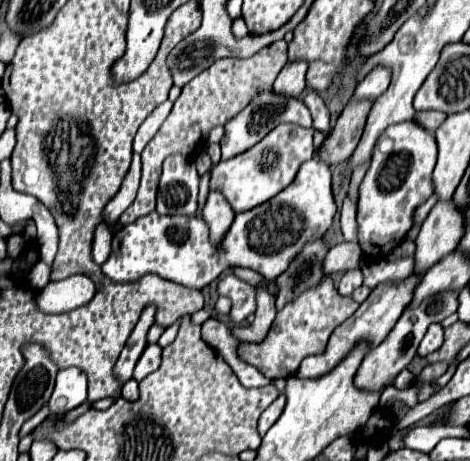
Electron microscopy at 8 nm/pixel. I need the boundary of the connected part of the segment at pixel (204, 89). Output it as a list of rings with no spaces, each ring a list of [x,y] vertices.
[[[279,40],[273,42],[271,46],[259,50],[255,56],[247,60],[237,60],[237,58],[227,58],[227,60],[217,60],[211,64],[211,68],[203,70],[199,76],[195,76],[191,82],[187,82],[181,90],[181,96],[175,100],[171,114],[159,128],[159,132],[153,136],[153,140],[147,144],[143,150],[143,176],[141,176],[141,186],[137,192],[135,202],[121,214],[121,224],[135,222],[137,218],[145,216],[147,212],[155,210],[155,192],[157,192],[157,182],[159,182],[159,172],[161,164],[167,156],[171,154],[193,154],[195,144],[203,140],[203,136],[215,126],[215,124],[225,124],[235,116],[235,112],[243,110],[249,100],[253,100],[255,94],[269,90],[281,72],[281,68],[287,64],[287,42]]]

